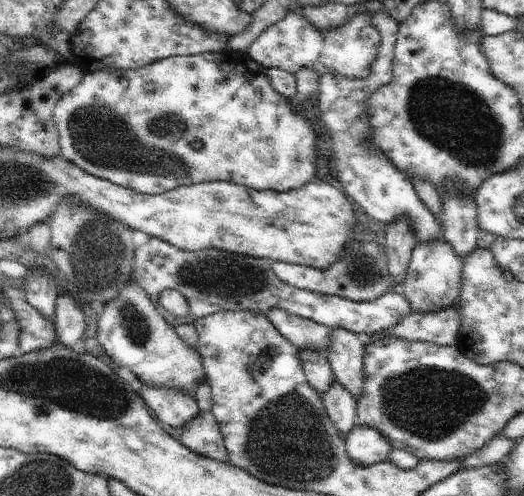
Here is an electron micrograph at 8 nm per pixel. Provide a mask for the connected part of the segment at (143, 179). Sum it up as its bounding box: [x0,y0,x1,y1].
[52,52,318,195]

